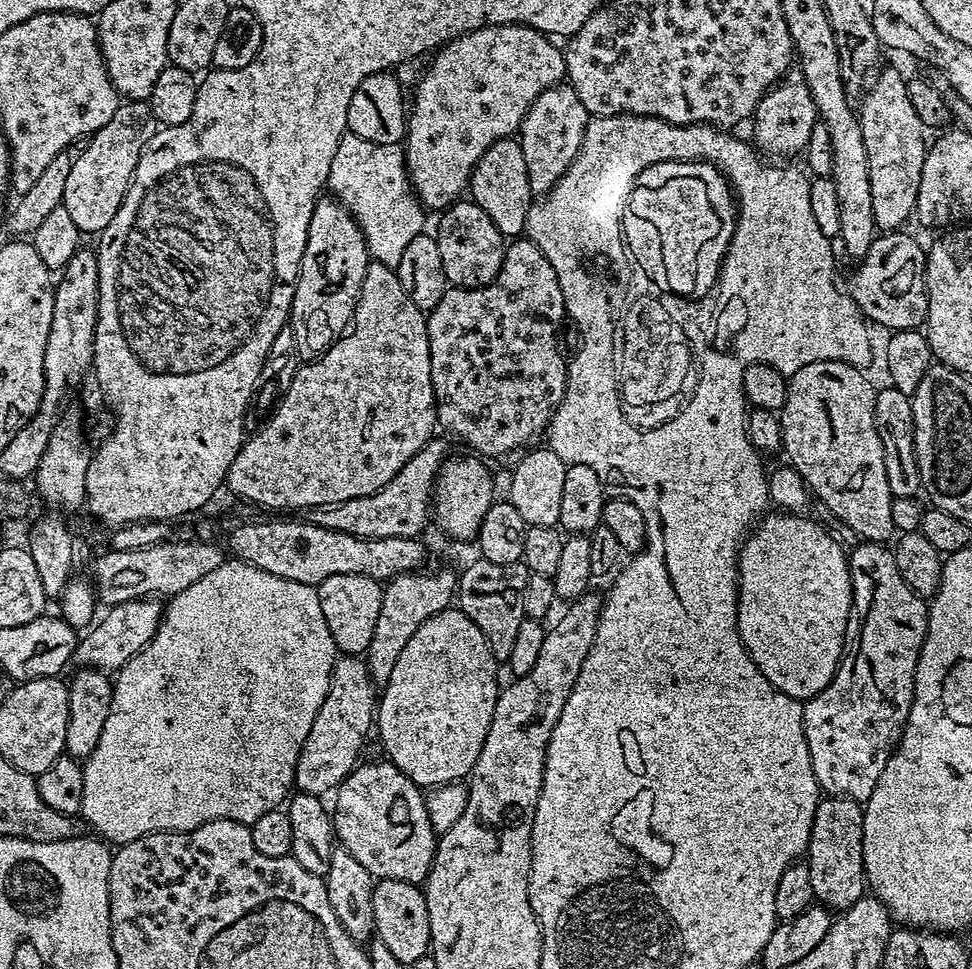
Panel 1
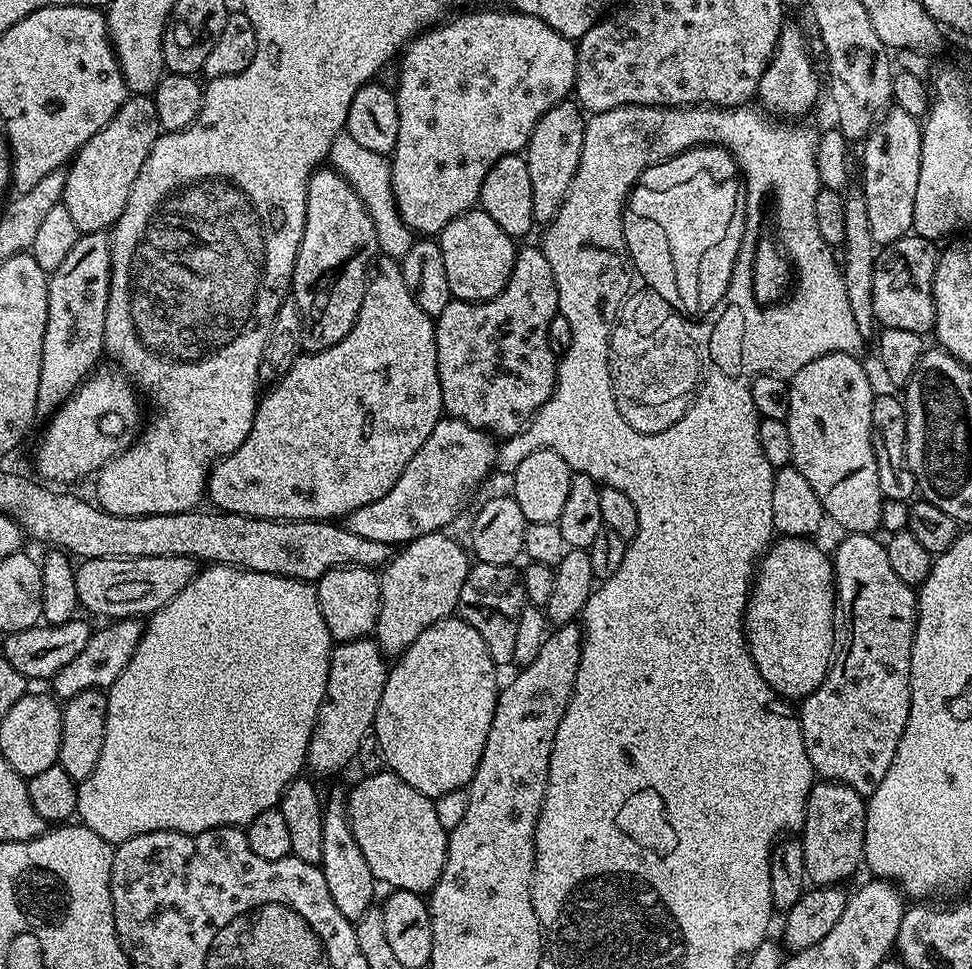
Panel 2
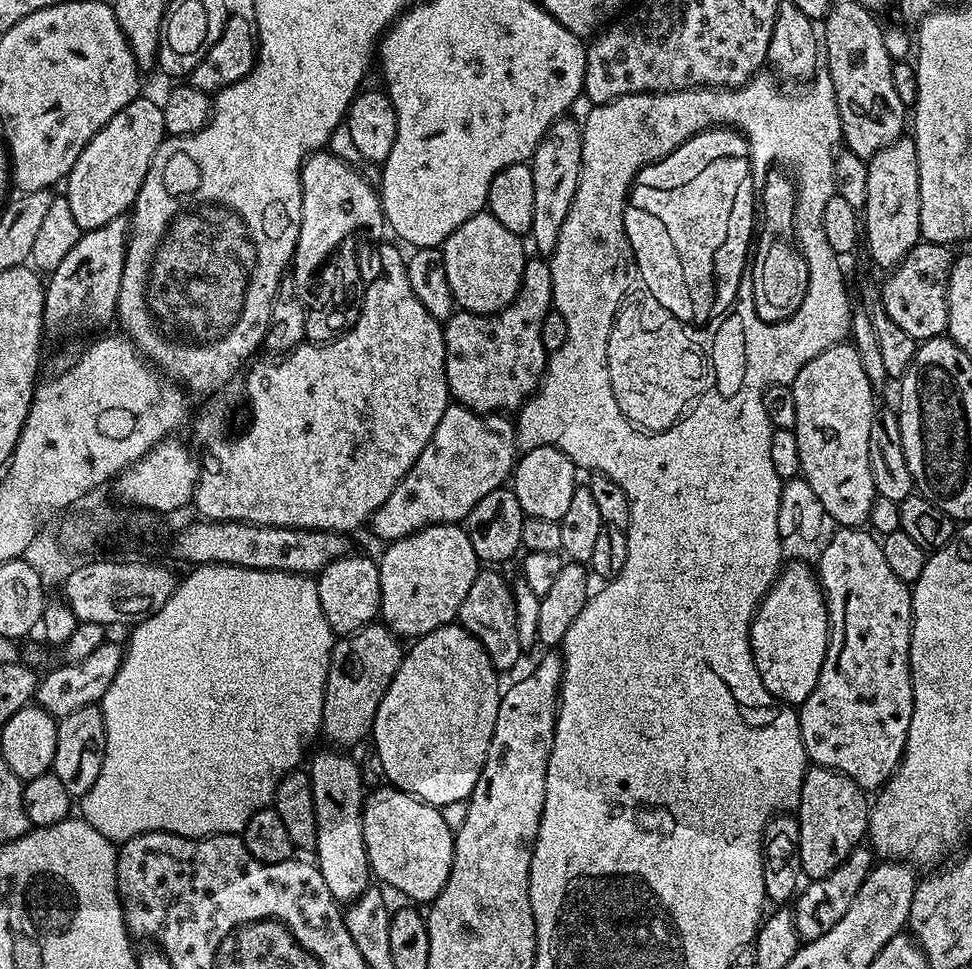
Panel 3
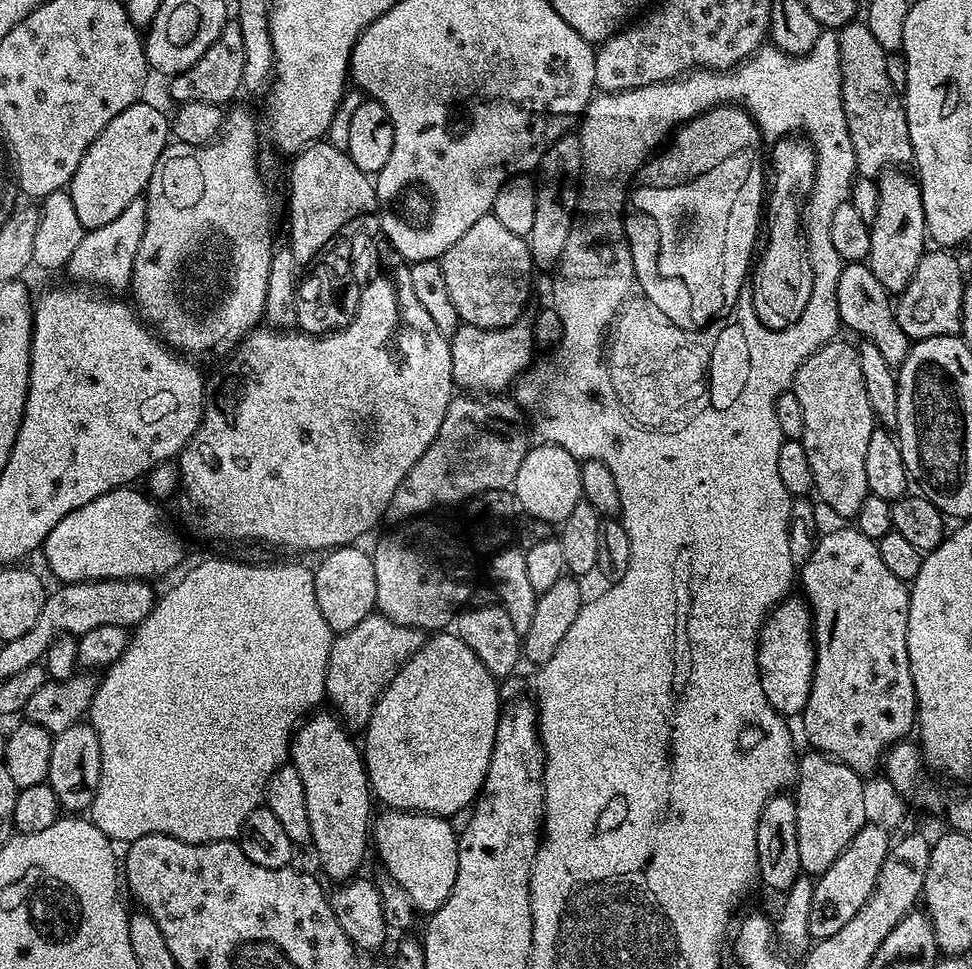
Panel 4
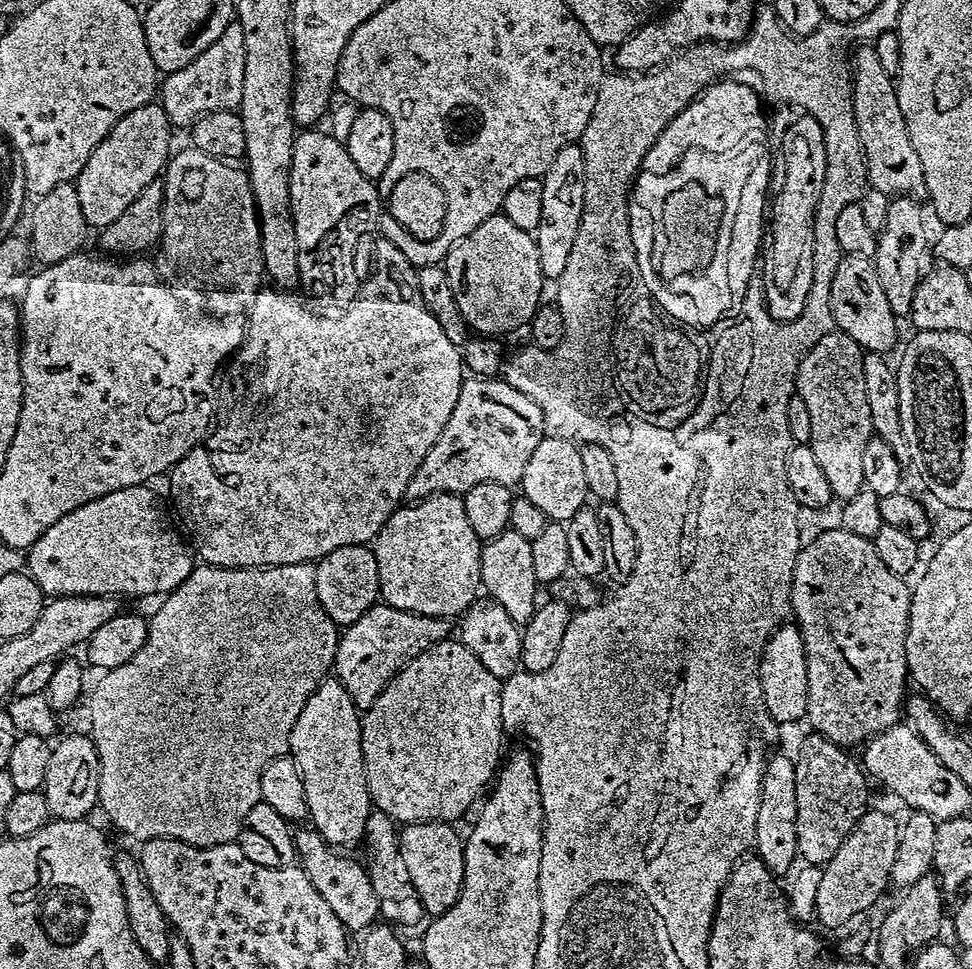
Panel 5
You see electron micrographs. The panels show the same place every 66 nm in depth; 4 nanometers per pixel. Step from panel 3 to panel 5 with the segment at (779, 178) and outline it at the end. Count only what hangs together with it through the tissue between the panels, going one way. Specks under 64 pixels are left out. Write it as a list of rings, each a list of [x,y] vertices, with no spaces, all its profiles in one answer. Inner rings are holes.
[[[800,114],[800,117],[785,130],[780,136],[780,152],[778,148],[778,180],[780,176],[780,185],[775,185],[774,195],[770,200],[770,211],[766,216],[766,231],[764,233],[762,247],[766,250],[770,266],[765,267],[764,277],[762,278],[762,290],[764,291],[764,308],[772,315],[775,320],[787,322],[798,318],[798,314],[802,314],[802,310],[806,310],[806,302],[812,299],[812,287],[814,286],[814,234],[812,233],[812,215],[816,212],[818,206],[818,198],[822,194],[822,186],[826,182],[826,142],[824,141],[824,131],[822,126],[818,126],[818,122],[812,116]]]

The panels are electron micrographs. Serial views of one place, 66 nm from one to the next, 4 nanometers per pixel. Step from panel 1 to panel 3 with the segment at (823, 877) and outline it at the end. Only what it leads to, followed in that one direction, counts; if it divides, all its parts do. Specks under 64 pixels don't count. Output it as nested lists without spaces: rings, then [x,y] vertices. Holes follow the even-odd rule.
[[[809,767],[802,782],[802,798],[798,809],[800,822],[800,871],[809,881],[830,874],[842,863],[854,849],[861,847],[868,834],[868,814],[870,800],[867,800],[865,789],[857,786],[853,780],[846,778],[841,772],[829,768]]]

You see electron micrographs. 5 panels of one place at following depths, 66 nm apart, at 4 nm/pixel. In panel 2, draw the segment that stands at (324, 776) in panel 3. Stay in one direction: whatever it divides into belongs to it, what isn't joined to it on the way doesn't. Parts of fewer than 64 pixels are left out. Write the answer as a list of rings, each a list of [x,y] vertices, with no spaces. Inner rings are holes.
[[[330,793],[322,805],[322,858],[318,866],[324,871],[326,890],[330,890],[334,906],[338,906],[338,910],[347,920],[355,922],[362,918],[366,909],[373,907],[372,895],[378,889],[378,884],[372,879],[372,871],[370,866],[366,866],[366,858],[362,858],[362,850],[358,850],[358,842],[354,842],[345,793]]]

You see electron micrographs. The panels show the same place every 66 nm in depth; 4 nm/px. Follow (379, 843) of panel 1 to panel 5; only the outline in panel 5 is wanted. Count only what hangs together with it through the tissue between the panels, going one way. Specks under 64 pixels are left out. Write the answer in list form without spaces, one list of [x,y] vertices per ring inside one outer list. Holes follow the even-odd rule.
[[[431,820],[421,824],[405,824],[399,829],[400,850],[409,868],[409,880],[432,918],[442,915],[462,890],[464,877],[464,840],[451,823]]]

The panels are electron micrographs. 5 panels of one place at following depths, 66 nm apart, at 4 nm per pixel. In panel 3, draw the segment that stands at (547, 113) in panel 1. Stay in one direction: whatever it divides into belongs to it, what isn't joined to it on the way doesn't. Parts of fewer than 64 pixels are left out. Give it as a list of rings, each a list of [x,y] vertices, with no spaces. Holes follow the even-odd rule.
[[[561,118],[552,123],[530,161],[534,174],[534,222],[530,239],[533,246],[540,251],[537,253],[544,258],[551,257],[558,238],[558,230],[562,230],[562,222],[566,222],[566,214],[578,190],[584,133],[577,121],[575,124],[574,121],[568,119]]]

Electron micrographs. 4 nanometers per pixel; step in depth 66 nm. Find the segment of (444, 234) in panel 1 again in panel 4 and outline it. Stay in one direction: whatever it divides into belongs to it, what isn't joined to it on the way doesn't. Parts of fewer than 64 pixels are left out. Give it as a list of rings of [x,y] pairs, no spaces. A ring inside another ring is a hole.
[[[494,215],[483,216],[446,250],[440,260],[446,287],[461,321],[470,326],[505,328],[525,315],[534,265],[525,237],[514,234]]]

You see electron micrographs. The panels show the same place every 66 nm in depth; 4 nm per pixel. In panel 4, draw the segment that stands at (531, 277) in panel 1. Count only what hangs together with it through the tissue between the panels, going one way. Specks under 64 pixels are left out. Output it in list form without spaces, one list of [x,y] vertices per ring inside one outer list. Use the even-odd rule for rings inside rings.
[[[521,318],[515,320],[510,326],[505,328],[483,328],[482,326],[470,326],[466,323],[461,323],[459,330],[450,338],[450,366],[452,367],[452,383],[457,389],[463,390],[468,394],[504,394],[515,385],[517,379],[525,372],[527,368],[533,363],[534,355],[537,351],[536,343],[532,337],[532,325],[527,319]]]

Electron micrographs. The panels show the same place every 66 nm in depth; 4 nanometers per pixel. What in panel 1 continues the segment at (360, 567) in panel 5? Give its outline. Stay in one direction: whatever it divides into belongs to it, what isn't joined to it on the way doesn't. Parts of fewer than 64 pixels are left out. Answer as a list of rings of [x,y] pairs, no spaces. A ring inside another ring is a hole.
[[[334,574],[318,585],[316,593],[318,602],[322,602],[322,615],[326,618],[326,626],[330,626],[330,638],[334,638],[337,653],[363,657],[370,646],[370,638],[374,638],[374,626],[378,623],[379,612],[382,611],[384,589],[381,581],[366,578],[362,574]]]

